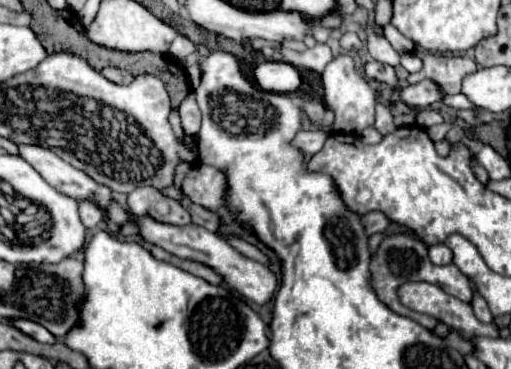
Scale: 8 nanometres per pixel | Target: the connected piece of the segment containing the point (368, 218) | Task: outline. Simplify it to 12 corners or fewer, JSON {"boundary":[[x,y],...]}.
{"boundary":[[382,212],[360,216],[366,234],[384,232],[388,218]]}

